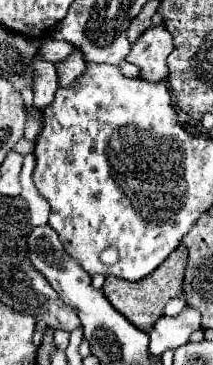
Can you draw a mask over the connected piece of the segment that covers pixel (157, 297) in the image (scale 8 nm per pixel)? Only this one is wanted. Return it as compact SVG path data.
M179 245L177 251L173 251L173 255L169 255L169 259L165 259L165 263L161 263L161 267L157 267L157 271L153 271L153 275L149 275L149 279L141 279L141 283L125 283L123 279L109 275L105 279L105 285L101 291L107 297L107 301L121 315L125 315L137 329L149 331L155 325L155 321L163 315L165 303L173 297L183 295L181 283L183 283L185 263L187 263L187 249L185 249L185 245Z

